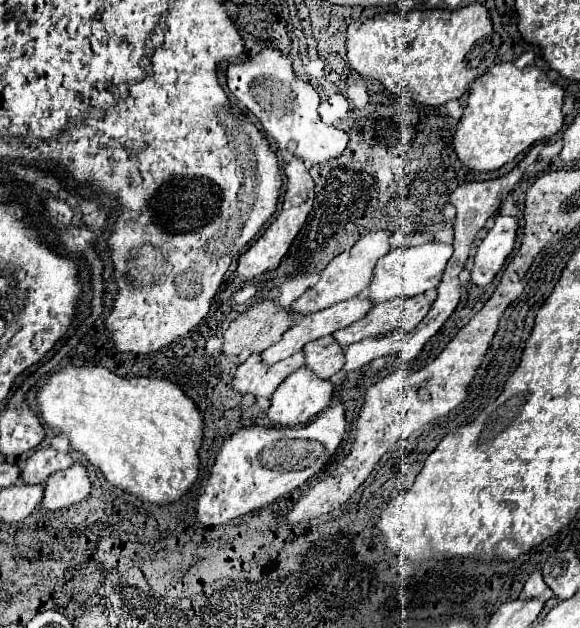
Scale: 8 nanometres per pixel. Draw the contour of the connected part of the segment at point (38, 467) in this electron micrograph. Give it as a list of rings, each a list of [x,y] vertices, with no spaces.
[[[40,448],[28,456],[26,462],[22,462],[20,478],[24,484],[42,484],[48,474],[56,470],[64,470],[72,466],[72,458],[64,452],[58,452],[54,448]]]

